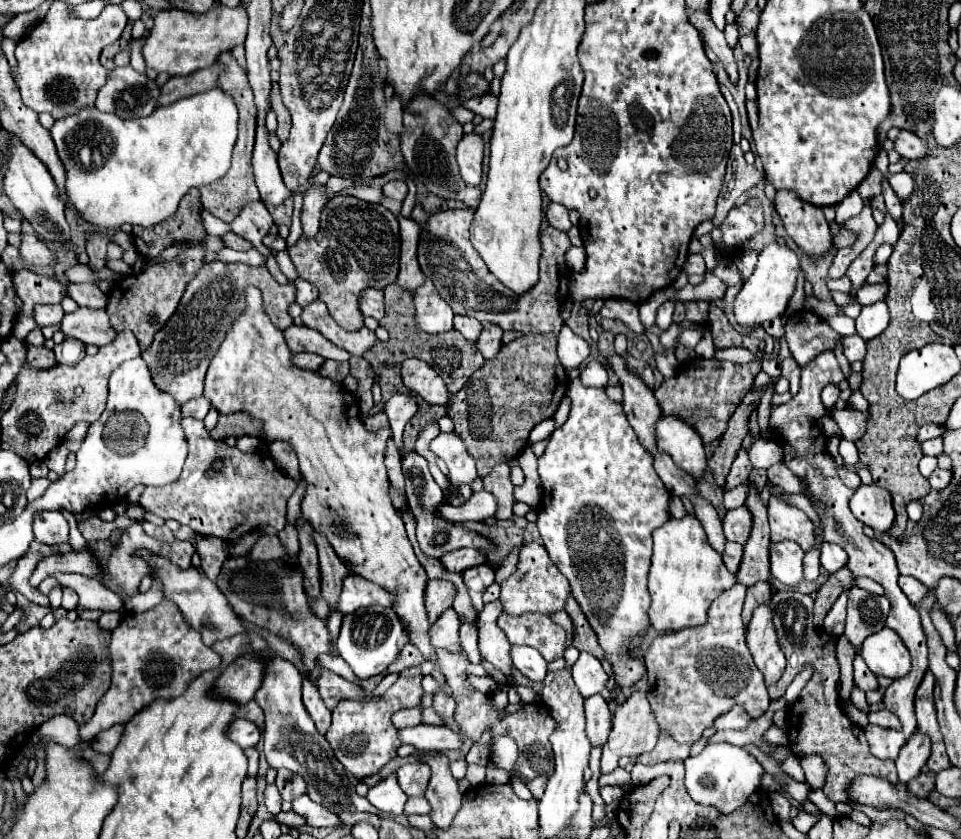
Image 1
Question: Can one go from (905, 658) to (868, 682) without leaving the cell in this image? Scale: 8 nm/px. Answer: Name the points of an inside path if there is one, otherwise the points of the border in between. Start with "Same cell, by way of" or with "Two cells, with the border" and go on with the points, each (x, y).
Two cells, with the border (859, 651), (860, 654), (863, 656), (865, 663), (867, 663), (867, 665), (869, 666), (869, 669), (871, 669), (871, 671), (876, 672), (878, 676)

